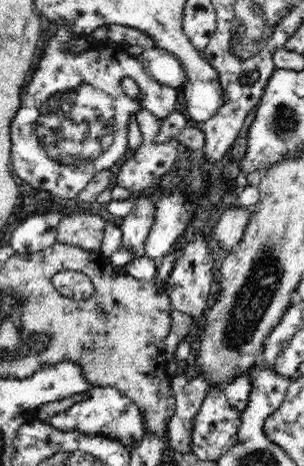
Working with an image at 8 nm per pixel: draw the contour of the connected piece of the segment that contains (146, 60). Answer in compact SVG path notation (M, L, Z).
M154 46L152 49L144 50L138 59L148 74L164 85L175 89L186 82L187 76L181 61L166 50Z

